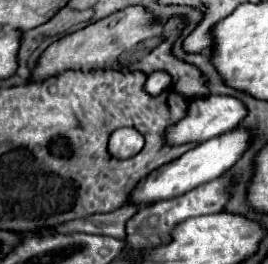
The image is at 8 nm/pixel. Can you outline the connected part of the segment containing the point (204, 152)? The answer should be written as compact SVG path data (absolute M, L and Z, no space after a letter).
M236 127L232 131L226 131L218 137L212 137L204 143L200 143L198 147L190 149L188 153L184 153L182 157L178 157L176 161L160 167L158 171L154 171L150 177L146 177L136 193L132 195L132 203L156 203L156 201L162 201L162 199L170 199L170 197L178 197L202 183L208 183L208 181L214 181L218 179L220 175L224 175L228 169L232 169L240 157L250 149L252 145L252 135L248 129L244 127Z

